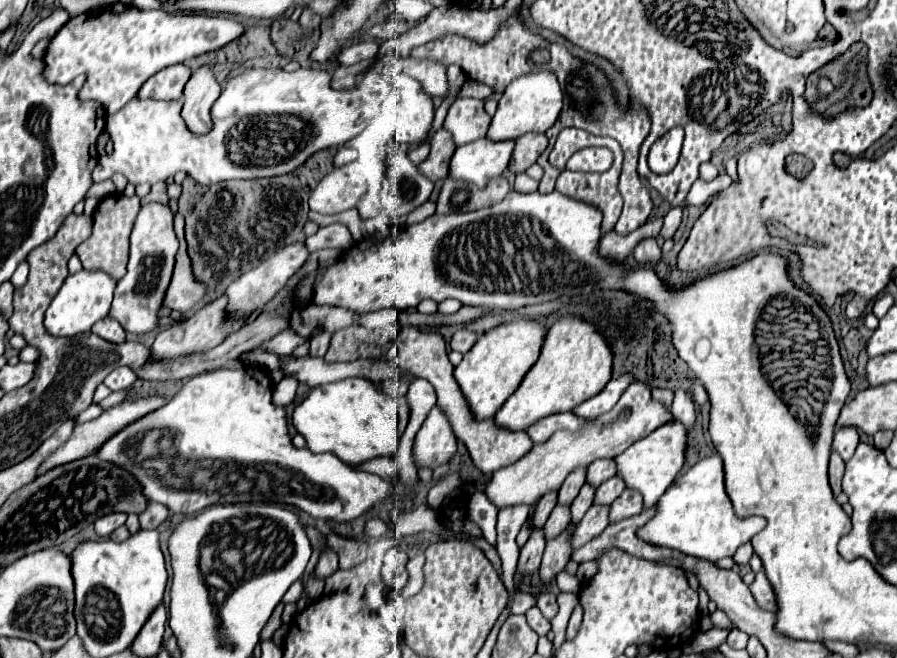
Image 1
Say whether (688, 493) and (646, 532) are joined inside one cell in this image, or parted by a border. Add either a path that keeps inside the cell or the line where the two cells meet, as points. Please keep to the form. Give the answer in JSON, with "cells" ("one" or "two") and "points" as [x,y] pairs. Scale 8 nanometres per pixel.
{"cells":"one","points":[[669,514]]}

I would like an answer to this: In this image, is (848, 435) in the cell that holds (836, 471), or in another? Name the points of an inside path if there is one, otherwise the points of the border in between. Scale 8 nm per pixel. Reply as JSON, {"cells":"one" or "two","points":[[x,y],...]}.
{"cells":"two","points":[[832,448],[836,450],[836,452],[838,452],[838,454],[842,457],[842,460],[845,463]]}

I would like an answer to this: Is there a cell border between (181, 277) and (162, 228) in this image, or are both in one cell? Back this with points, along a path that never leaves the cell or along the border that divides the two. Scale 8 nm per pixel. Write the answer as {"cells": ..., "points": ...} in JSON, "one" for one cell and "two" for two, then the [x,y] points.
{"cells":"two","points":[[161,307],[164,294],[168,289],[168,284],[170,284],[171,273],[175,266],[175,257],[179,248],[179,242],[173,227],[173,214]]}

